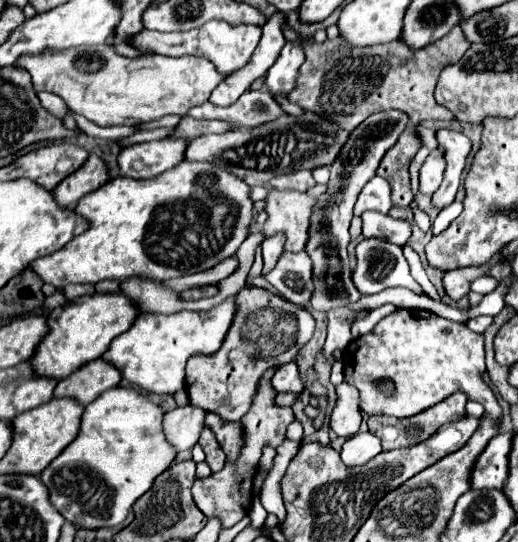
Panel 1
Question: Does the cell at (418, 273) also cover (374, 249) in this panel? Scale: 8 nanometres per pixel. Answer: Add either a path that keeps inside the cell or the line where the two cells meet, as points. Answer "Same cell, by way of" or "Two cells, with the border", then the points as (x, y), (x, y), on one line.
Two cells, with the border (402, 247), (403, 254), (410, 268), (410, 274), (422, 287), (424, 295)

